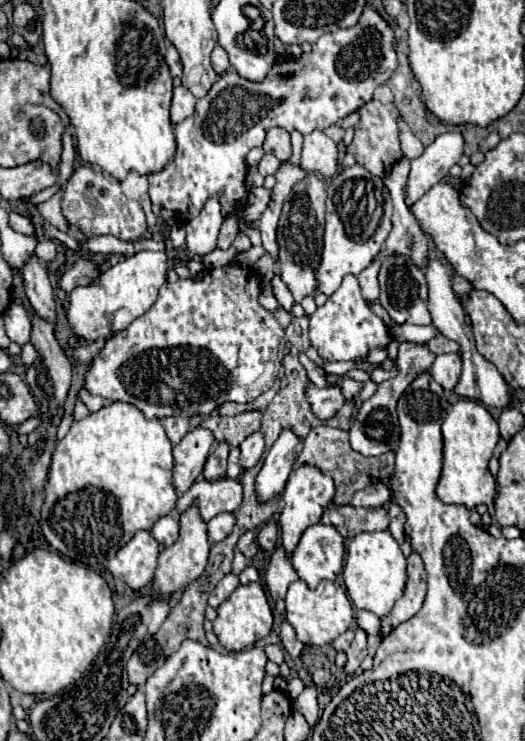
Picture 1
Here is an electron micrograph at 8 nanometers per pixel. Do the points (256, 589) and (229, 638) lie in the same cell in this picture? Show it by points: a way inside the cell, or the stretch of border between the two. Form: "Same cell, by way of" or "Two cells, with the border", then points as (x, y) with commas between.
Same cell, by way of (243, 604), (233, 638)

